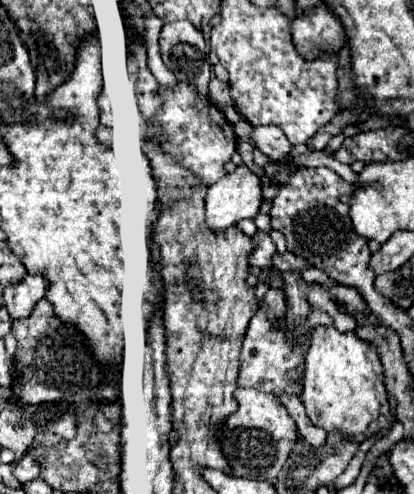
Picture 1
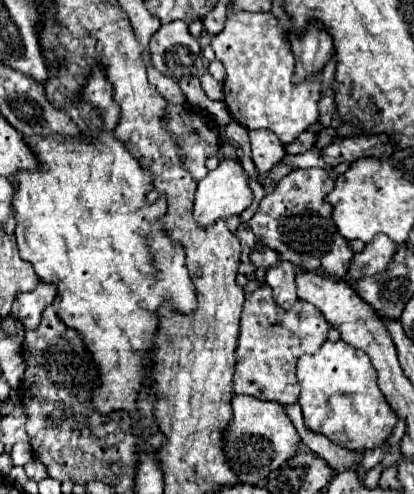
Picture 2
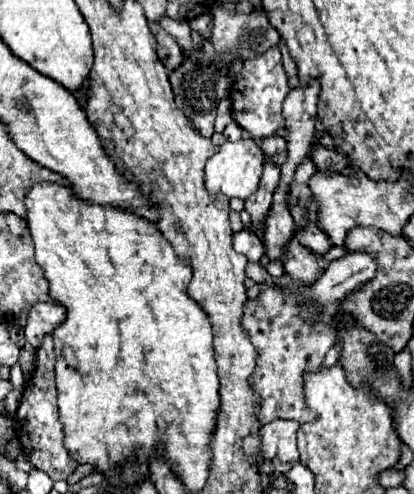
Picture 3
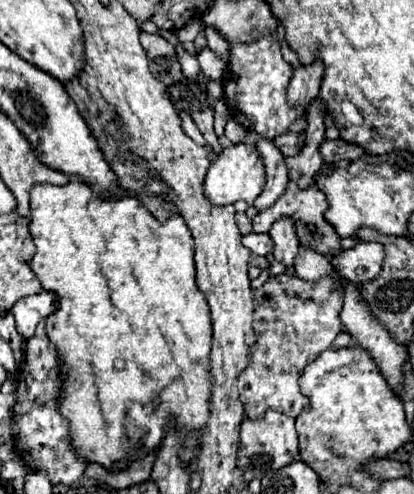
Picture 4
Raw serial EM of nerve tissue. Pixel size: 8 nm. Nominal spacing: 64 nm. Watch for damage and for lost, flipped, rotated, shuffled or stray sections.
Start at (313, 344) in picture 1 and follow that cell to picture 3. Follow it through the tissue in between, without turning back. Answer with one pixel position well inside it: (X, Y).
(351, 439)

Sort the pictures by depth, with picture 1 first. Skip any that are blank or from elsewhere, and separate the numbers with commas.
1, 2, 4, 3

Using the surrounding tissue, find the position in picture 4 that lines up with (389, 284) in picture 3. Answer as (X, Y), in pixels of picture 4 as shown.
(390, 283)

